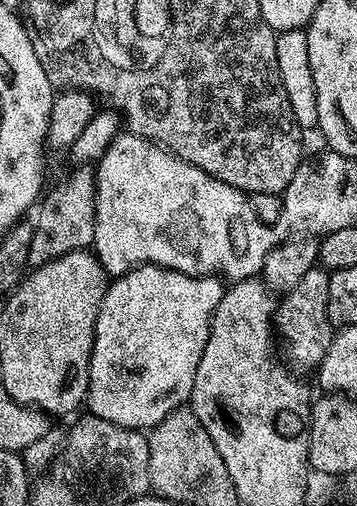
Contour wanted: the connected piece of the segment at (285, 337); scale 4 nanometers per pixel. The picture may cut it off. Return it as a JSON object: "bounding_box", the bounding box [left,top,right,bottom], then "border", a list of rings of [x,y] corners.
{"bounding_box":[274,266,334,369],"border":[[[317,266],[308,273],[298,286],[294,286],[279,301],[274,317],[274,332],[279,347],[293,369],[319,369],[326,350],[330,350],[334,335],[334,325],[328,317],[328,295],[330,294],[330,275],[324,268]]]}

